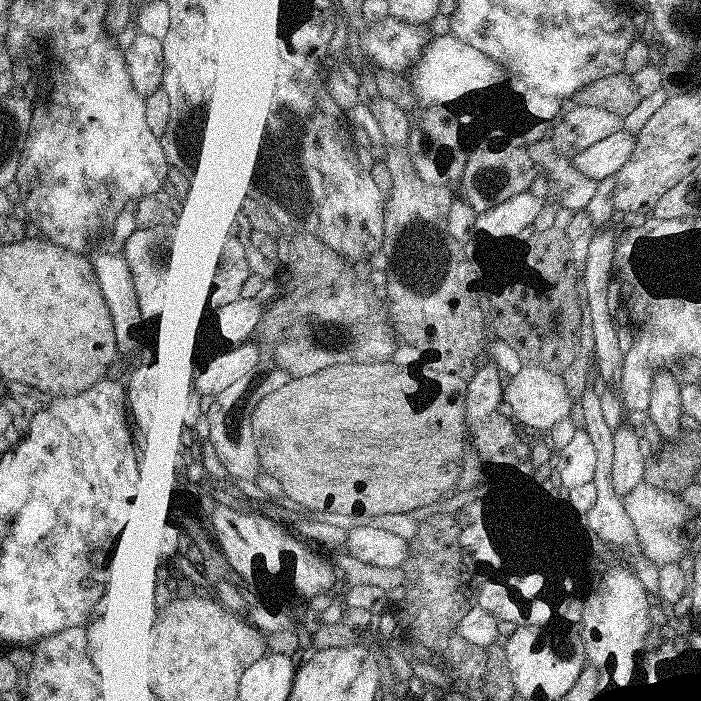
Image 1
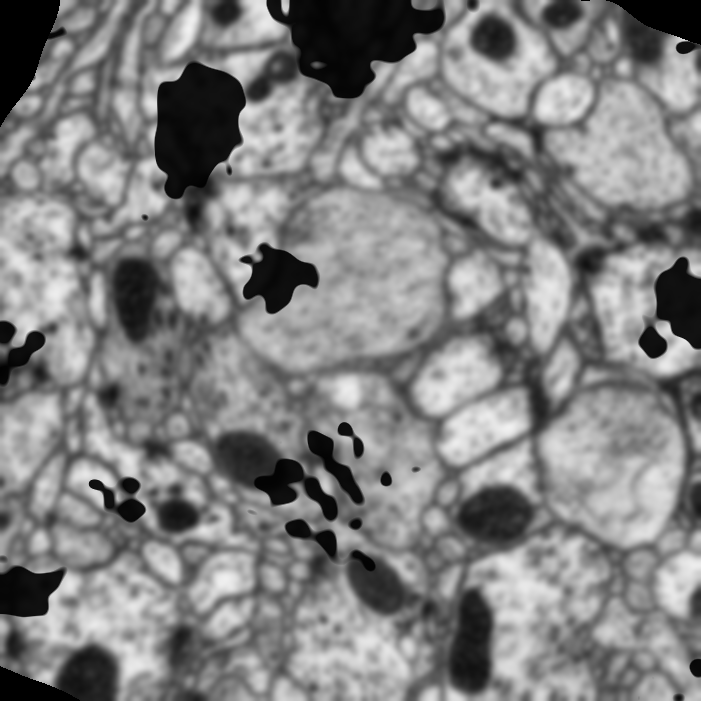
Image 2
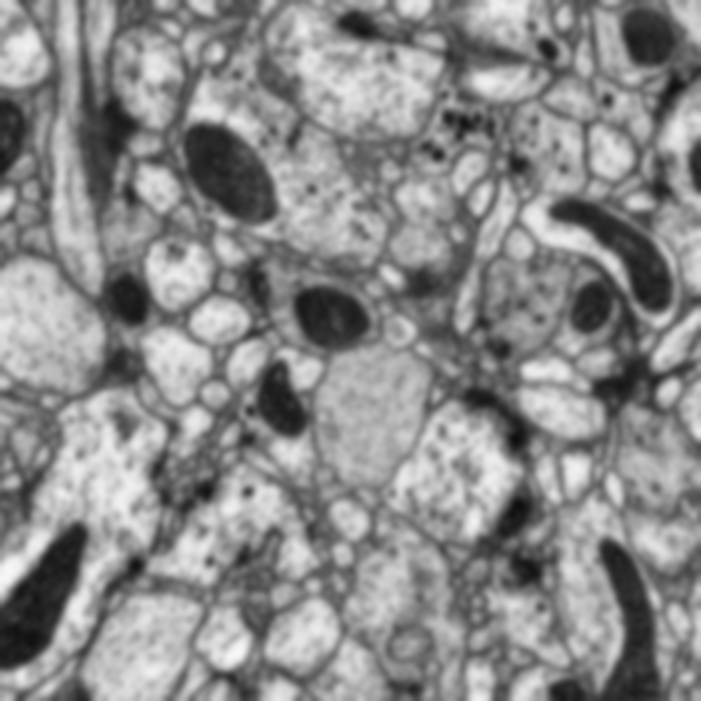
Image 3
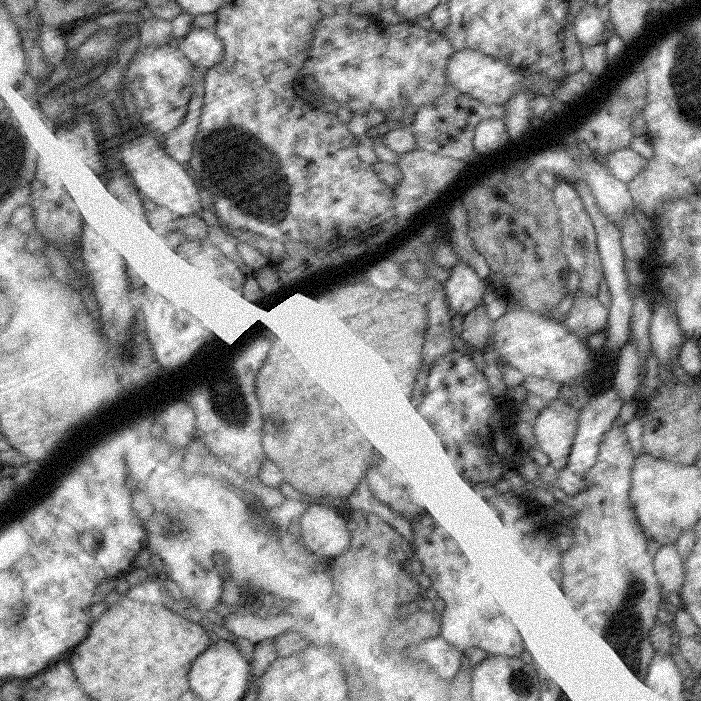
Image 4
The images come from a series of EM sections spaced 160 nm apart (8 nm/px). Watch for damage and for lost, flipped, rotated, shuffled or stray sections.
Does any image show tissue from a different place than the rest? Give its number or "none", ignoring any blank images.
none

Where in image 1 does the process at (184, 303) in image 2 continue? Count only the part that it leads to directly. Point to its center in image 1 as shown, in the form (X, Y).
(533, 396)

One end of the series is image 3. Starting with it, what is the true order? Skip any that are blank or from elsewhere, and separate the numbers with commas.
3, 4, 1, 2

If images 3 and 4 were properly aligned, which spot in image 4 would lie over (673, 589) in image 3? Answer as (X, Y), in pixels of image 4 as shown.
(666, 546)

